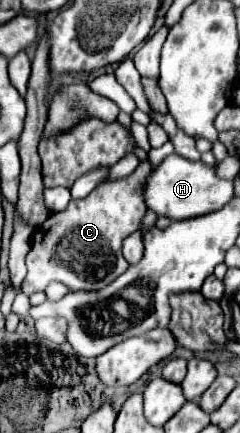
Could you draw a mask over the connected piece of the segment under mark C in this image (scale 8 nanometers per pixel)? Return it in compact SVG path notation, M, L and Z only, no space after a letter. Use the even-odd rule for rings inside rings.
M139 162L133 174L103 182L83 200L71 200L63 212L51 214L45 224L33 232L31 250L27 254L27 276L37 282L37 294L29 296L31 304L45 302L43 290L49 282L61 282L73 292L101 290L101 286L107 286L129 268L121 254L121 242L139 230L141 218L147 212L145 200L141 198L141 184L149 172L151 162Z

